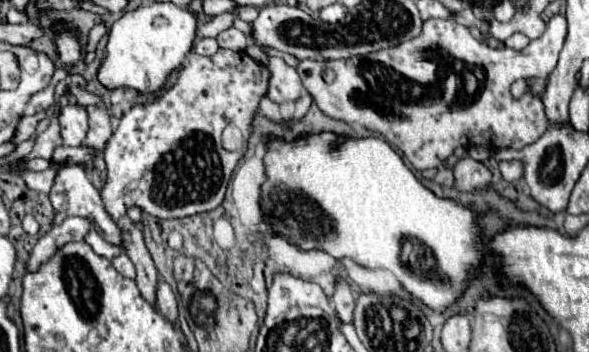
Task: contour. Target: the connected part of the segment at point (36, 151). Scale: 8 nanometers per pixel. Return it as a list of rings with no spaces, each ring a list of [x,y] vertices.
[[[52,122],[52,124],[48,126],[48,130],[42,132],[42,134],[34,140],[32,152],[30,152],[26,158],[22,158],[22,160],[32,160],[32,158],[46,158],[46,160],[50,160],[54,148],[60,146],[60,144],[62,144],[60,126],[58,126],[58,122]]]

